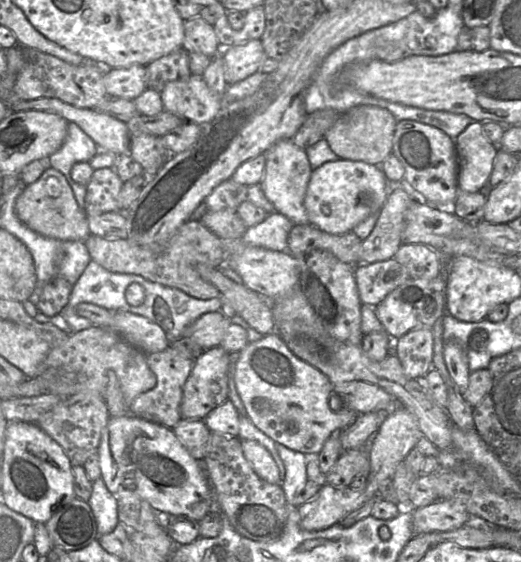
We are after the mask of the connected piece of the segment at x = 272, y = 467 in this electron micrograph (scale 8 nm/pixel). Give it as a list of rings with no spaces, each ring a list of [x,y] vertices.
[[[241,441],[243,454],[253,471],[270,484],[281,485],[279,469],[269,451],[256,441]]]

